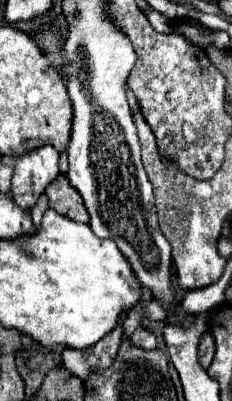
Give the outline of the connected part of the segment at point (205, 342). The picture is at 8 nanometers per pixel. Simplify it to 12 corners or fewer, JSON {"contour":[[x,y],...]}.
{"contour":[[209,333],[201,335],[201,367],[209,367],[215,355],[215,341]]}

